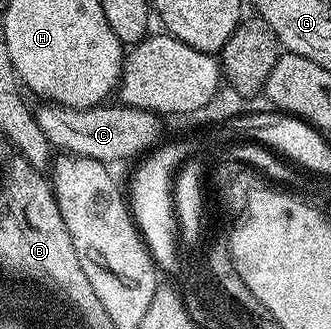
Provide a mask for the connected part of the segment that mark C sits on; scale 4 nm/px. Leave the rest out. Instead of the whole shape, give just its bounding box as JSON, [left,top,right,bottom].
[36,102,163,166]

